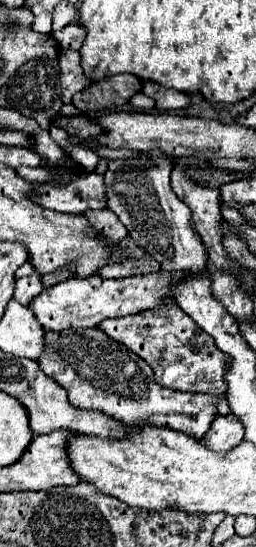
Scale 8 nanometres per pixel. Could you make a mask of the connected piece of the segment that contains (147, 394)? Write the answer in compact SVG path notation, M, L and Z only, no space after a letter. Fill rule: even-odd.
M70 328L62 332L46 332L44 354L38 360L40 368L54 378L66 392L68 402L80 410L96 410L110 418L136 424L146 422L152 426L168 426L204 438L210 424L218 416L218 402L225 394L180 392L170 390L148 378L148 364L122 344L110 340L98 328Z

